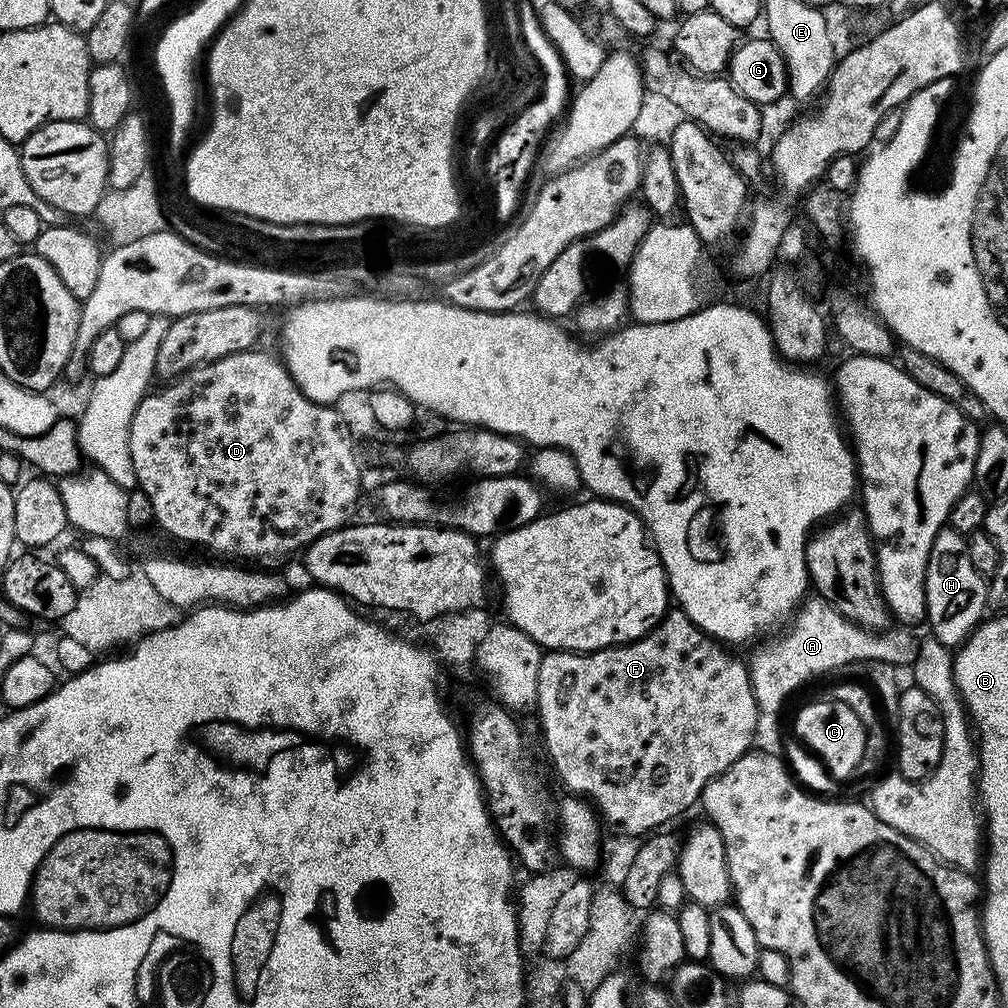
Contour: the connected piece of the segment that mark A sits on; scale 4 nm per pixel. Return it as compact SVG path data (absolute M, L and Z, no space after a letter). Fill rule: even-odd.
M809 595L797 607L790 623L783 629L784 637L781 640L765 639L760 642L765 644L757 643L751 649L752 660L749 659L747 665L756 705L760 711L780 712L784 699L791 692L798 691L807 680L812 680L823 672L832 672L843 664L856 664L859 660L866 660L865 662L878 661L910 666L914 658L918 658L920 640L912 637L908 630L892 631L875 632L860 628L842 614L838 614L838 610L834 610L821 596Z

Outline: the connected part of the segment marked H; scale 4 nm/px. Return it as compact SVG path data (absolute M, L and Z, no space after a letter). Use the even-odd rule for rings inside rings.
M950 526L941 528L934 538L934 546L930 546L924 589L927 631L950 650L963 644L977 624L985 619L984 607L988 604L988 596L990 597L989 581L982 574L978 574L978 570L974 570L974 562L970 562L967 539Z

